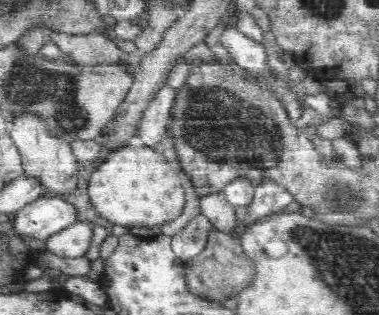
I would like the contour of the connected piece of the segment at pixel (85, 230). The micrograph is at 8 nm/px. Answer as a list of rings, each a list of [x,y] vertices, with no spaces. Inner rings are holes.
[[[88,220],[71,224],[44,240],[46,250],[61,257],[76,258],[76,256],[82,256],[90,248],[92,231],[93,226]]]

